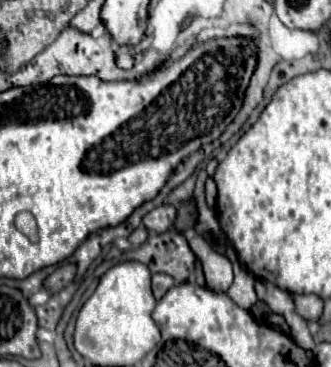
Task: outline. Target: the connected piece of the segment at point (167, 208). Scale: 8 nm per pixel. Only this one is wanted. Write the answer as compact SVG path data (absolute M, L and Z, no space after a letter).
M160 205L144 217L146 229L156 231L156 233L164 233L166 229L170 229L174 225L174 221L176 221L176 207L174 205Z

